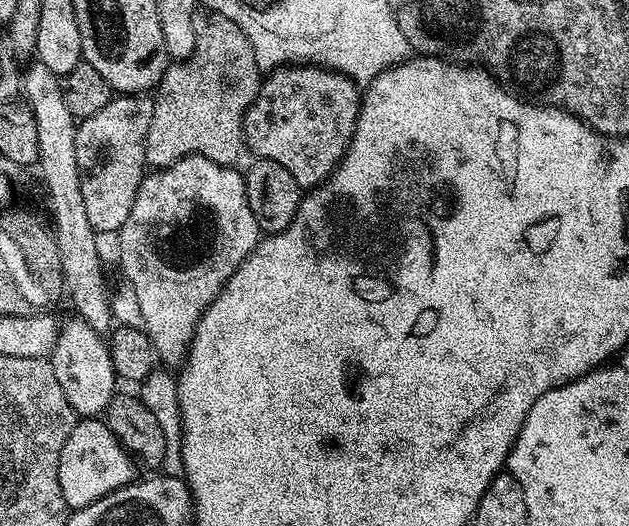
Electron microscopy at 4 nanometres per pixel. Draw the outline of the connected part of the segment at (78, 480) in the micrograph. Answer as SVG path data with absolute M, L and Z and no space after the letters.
M81 419L74 429L74 440L75 443L80 443L82 451L93 452L97 460L61 458L58 462L58 486L62 486L62 498L66 498L69 509L75 510L90 506L98 502L98 498L124 488L137 479L137 465L130 459L129 453L121 447L120 441L112 435L103 419Z

